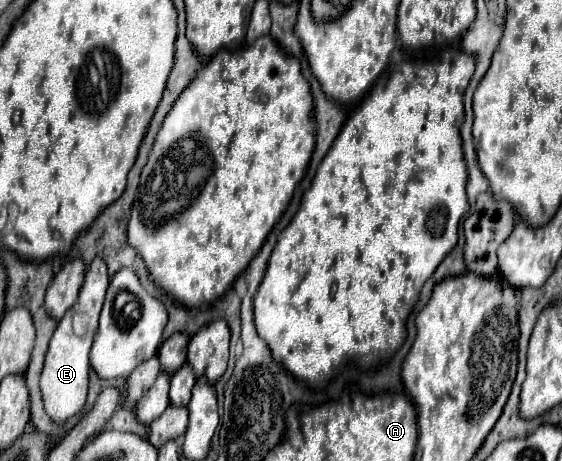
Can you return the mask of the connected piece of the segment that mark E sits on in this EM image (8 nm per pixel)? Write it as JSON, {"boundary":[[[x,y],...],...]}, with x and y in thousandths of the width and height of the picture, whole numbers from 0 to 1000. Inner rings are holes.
{"boundary":[[[167,560],[167,568],[157,581],[153,607],[142,625],[139,655],[128,672],[114,681],[114,690],[103,698],[103,711],[89,738],[85,764],[82,764],[82,790],[71,820],[71,846],[82,898],[96,915],[117,915],[132,898],[139,898],[153,872],[153,846],[157,846],[157,803],[160,803],[160,755],[171,733],[174,716],[174,685],[185,659],[189,625],[192,625],[192,586],[181,560]]]}

